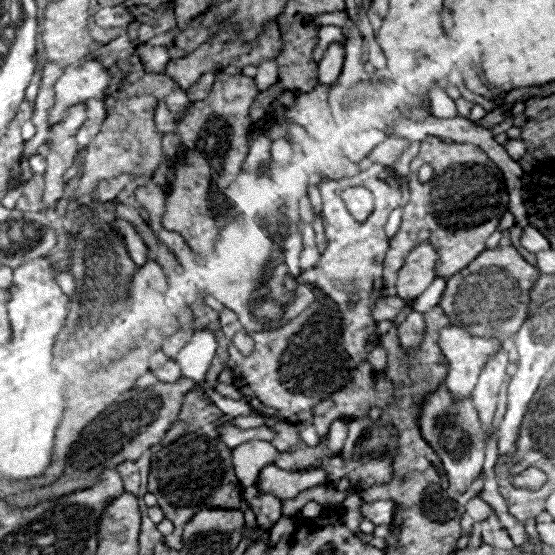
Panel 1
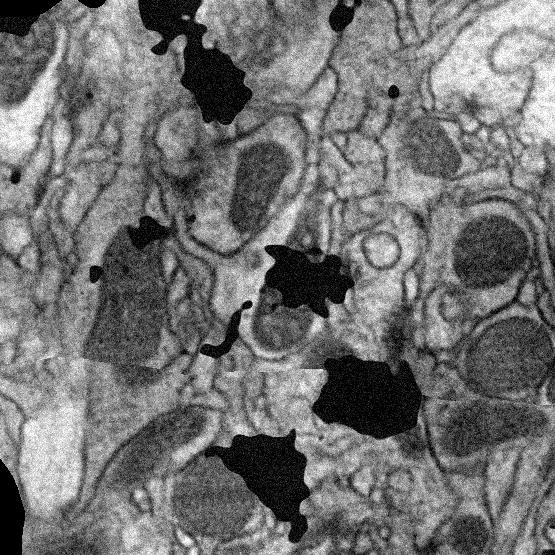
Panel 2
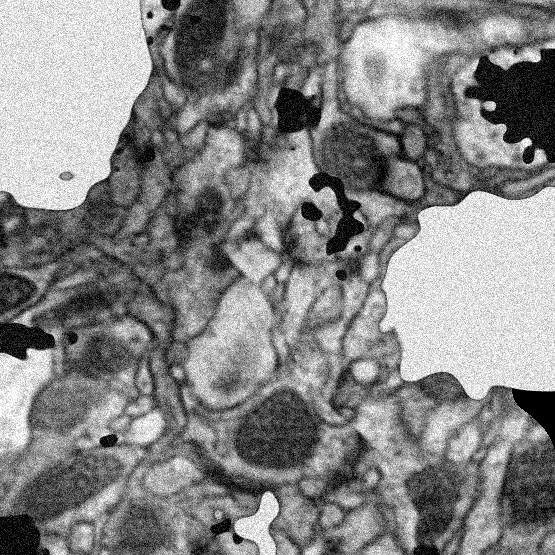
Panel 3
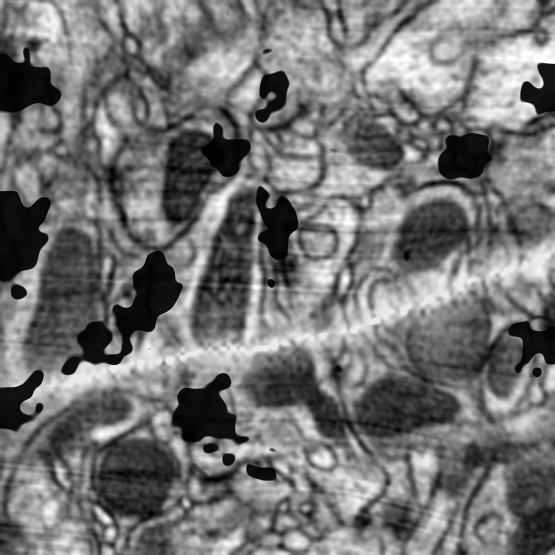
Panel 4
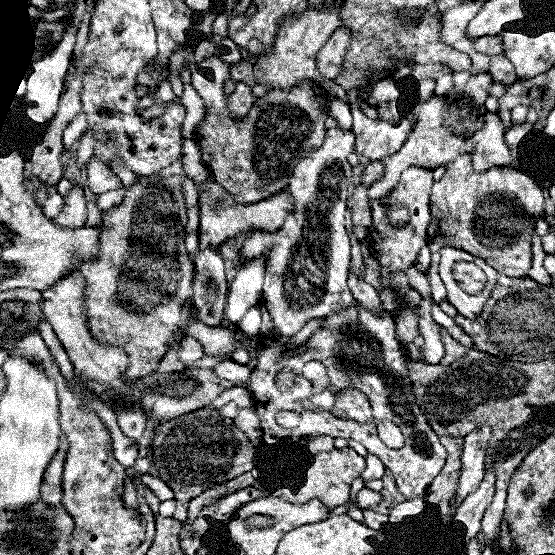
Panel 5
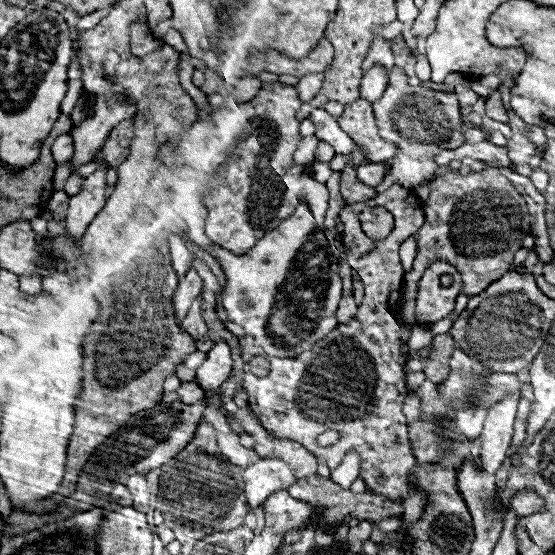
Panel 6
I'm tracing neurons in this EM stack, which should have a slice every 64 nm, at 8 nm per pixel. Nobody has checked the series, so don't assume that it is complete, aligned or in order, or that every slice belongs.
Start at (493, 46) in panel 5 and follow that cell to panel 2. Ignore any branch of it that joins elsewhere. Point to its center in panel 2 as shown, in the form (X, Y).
(455, 104)

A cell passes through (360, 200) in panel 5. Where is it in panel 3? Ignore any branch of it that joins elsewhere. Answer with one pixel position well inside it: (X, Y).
(300, 236)

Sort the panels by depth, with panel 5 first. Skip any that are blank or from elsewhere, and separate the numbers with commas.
5, 4, 2, 6, 1, 3

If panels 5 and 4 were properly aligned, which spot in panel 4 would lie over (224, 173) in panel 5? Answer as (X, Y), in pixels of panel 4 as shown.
(136, 216)

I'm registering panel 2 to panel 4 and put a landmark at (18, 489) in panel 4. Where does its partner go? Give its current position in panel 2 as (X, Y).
(97, 513)

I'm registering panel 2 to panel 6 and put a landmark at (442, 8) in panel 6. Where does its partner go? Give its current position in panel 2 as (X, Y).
(446, 37)

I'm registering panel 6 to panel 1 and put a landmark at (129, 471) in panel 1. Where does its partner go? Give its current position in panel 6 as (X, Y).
(140, 490)

